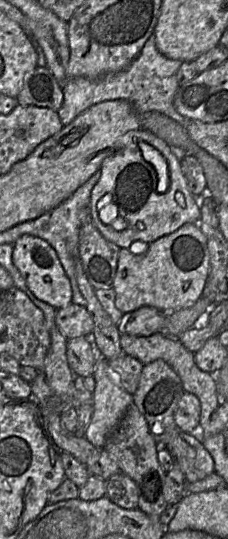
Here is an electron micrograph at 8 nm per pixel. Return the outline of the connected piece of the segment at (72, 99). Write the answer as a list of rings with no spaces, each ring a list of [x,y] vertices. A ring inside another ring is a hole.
[[[155,35],[149,37],[140,54],[130,65],[115,73],[97,79],[86,77],[68,78],[64,84],[64,100],[58,111],[63,125],[70,124],[78,115],[94,104],[106,100],[127,100],[138,114],[156,111],[178,122],[180,125],[186,118],[180,115],[174,106],[174,96],[179,88],[176,73],[183,62],[165,57],[156,46]]]

